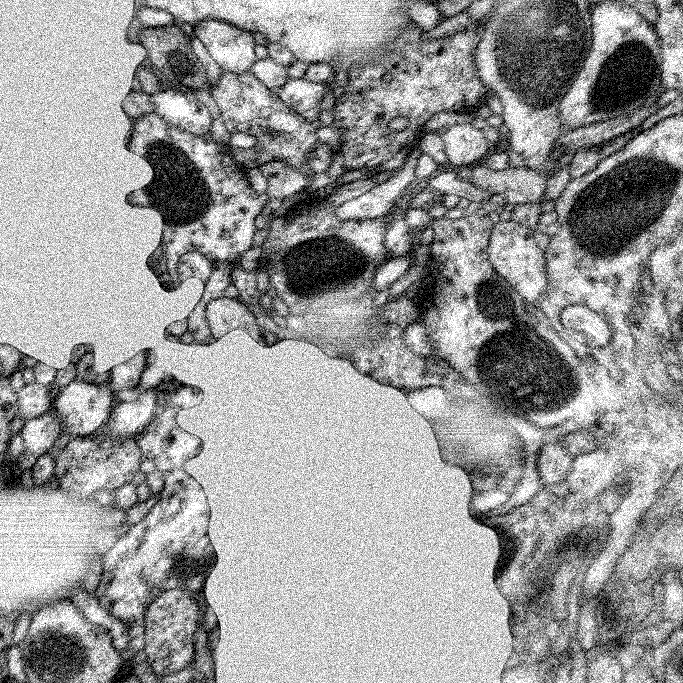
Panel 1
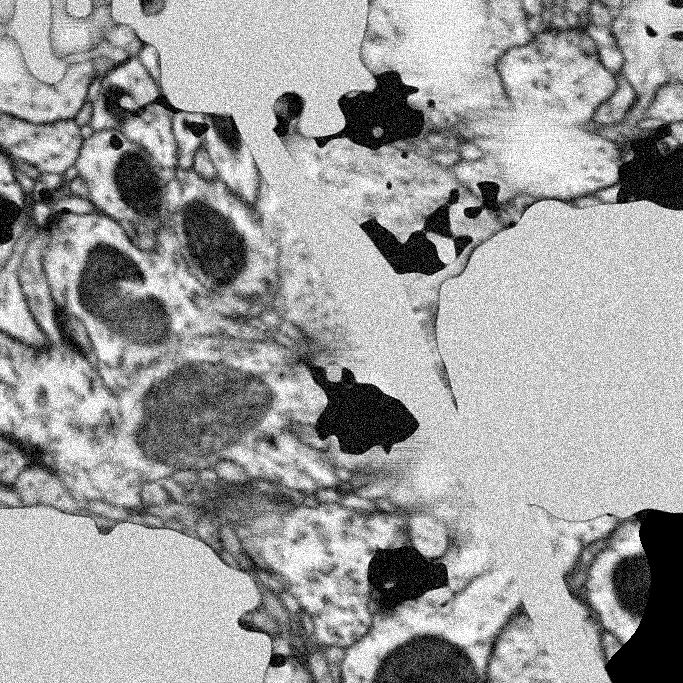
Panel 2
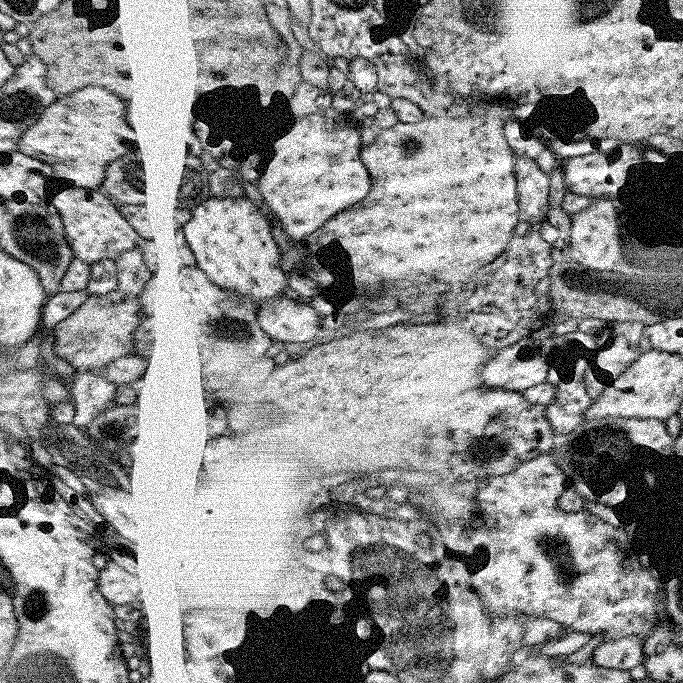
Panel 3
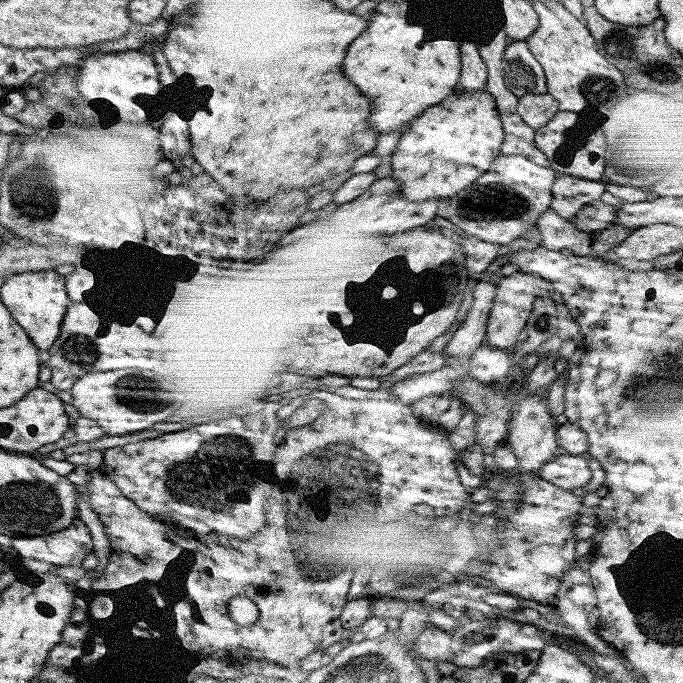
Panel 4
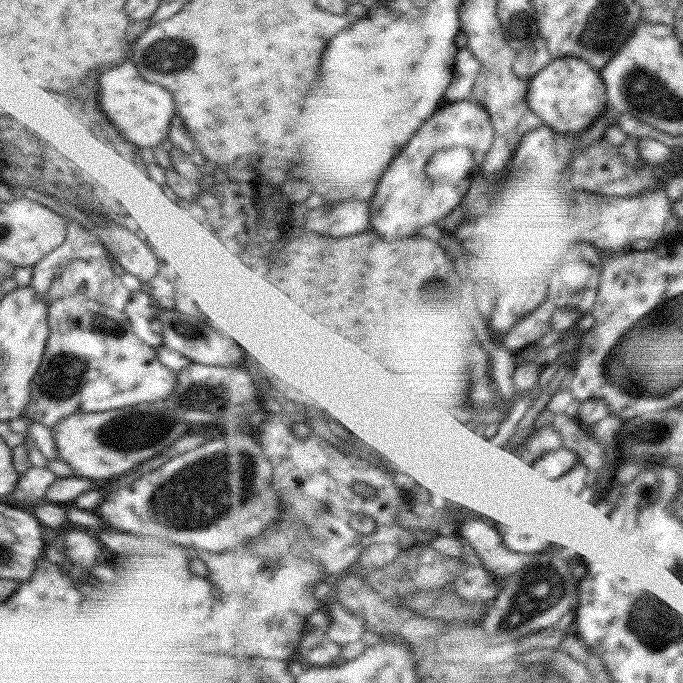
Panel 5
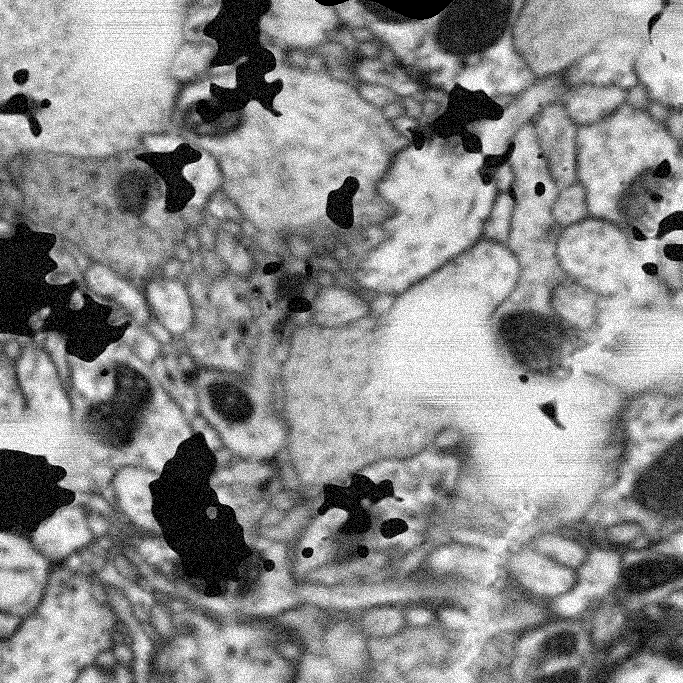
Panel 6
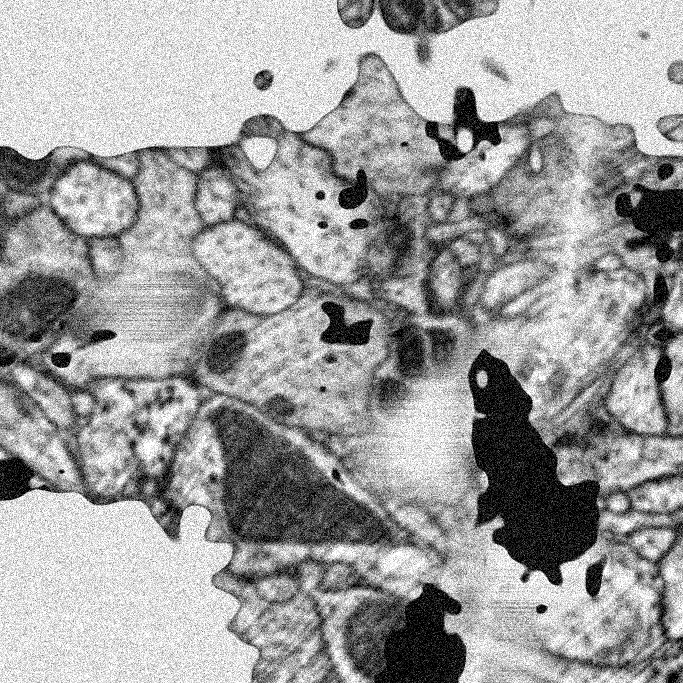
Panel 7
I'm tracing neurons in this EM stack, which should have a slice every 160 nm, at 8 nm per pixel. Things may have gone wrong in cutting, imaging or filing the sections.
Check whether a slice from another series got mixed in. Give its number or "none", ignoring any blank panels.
1

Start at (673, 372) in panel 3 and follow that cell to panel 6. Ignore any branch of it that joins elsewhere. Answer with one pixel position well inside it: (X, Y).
(120, 418)

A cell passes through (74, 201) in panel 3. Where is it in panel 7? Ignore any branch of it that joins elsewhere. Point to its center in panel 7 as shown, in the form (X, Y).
(94, 203)

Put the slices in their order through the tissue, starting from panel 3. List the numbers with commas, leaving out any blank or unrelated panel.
3, 2, 4, 5, 6, 7

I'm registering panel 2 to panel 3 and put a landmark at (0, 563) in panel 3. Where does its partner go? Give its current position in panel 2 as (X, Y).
(573, 554)

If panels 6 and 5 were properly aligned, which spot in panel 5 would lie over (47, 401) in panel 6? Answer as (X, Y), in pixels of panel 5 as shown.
(19, 362)

